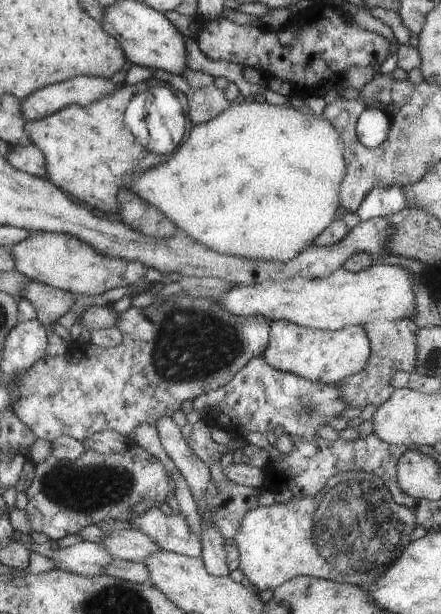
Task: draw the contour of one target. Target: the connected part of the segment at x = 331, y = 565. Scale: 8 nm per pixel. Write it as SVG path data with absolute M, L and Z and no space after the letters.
M346 471L330 478L325 489L313 498L294 497L284 504L256 506L248 510L232 540L240 555L239 568L258 592L276 589L301 575L363 586L380 578L402 550L406 550L412 540L410 532L416 528L416 519L413 510L393 499L382 478L364 471Z

